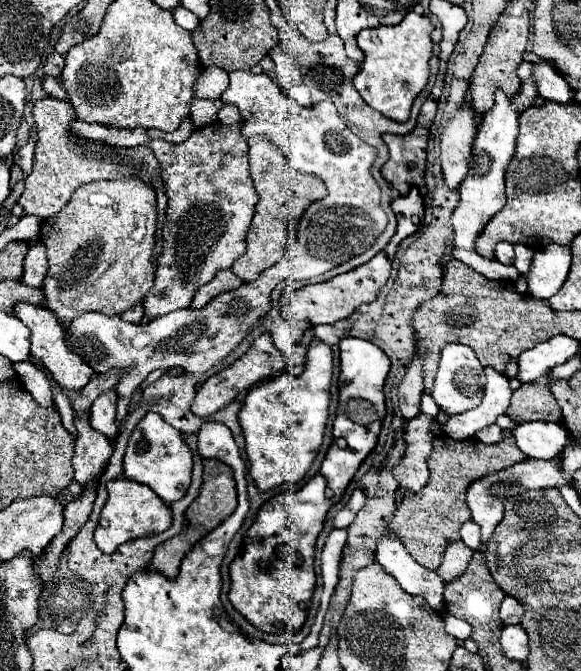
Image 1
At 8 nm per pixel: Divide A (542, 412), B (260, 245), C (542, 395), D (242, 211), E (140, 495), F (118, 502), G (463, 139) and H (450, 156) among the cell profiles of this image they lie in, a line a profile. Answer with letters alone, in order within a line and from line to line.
A C
B
D
E F
G H

